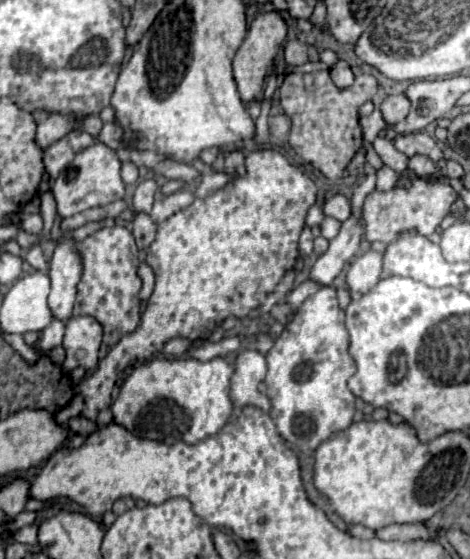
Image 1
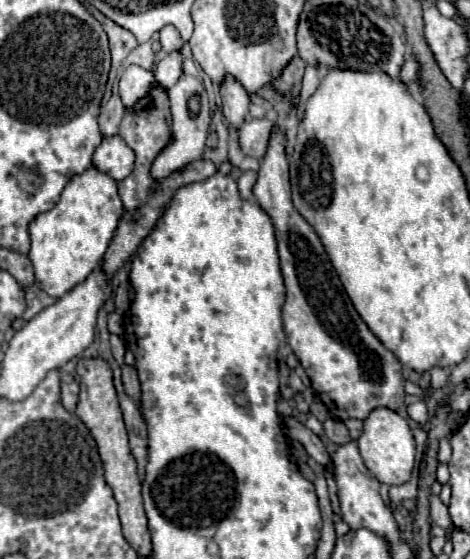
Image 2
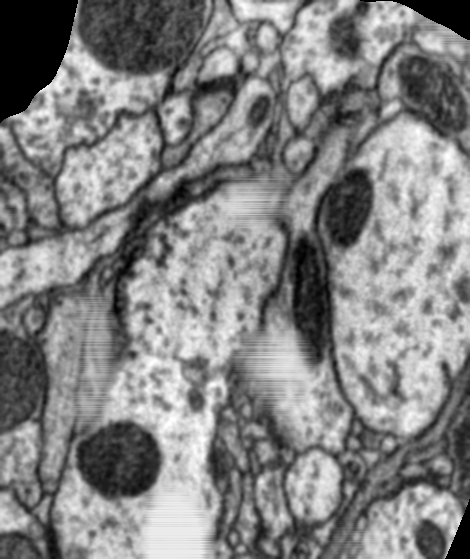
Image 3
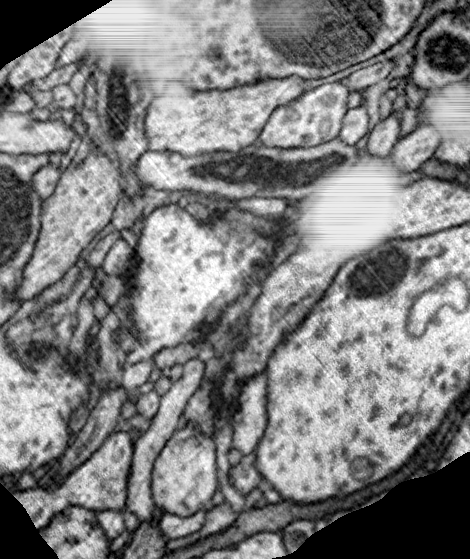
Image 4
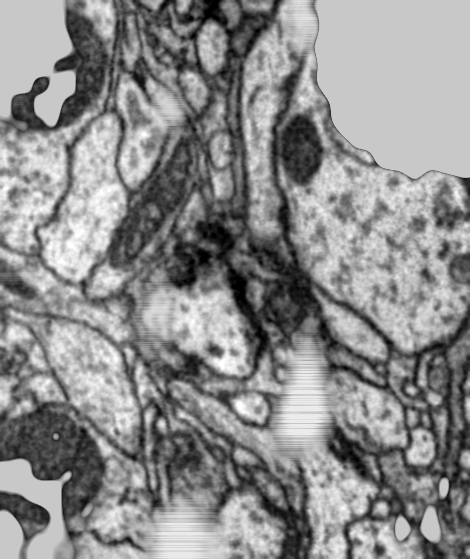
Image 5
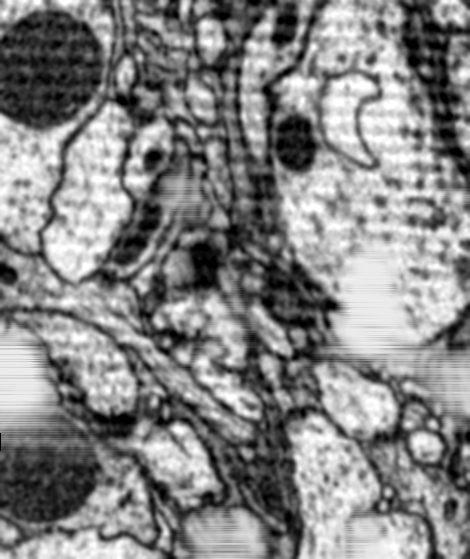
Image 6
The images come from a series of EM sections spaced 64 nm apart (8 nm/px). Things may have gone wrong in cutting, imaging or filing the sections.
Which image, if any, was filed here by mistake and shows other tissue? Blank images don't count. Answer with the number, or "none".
1

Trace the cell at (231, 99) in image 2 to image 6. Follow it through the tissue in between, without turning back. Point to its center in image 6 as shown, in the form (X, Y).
(212, 41)

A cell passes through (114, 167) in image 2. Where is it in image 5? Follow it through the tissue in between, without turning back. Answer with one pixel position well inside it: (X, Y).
(145, 128)

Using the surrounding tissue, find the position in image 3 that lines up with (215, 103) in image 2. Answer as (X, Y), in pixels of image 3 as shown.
(284, 109)

